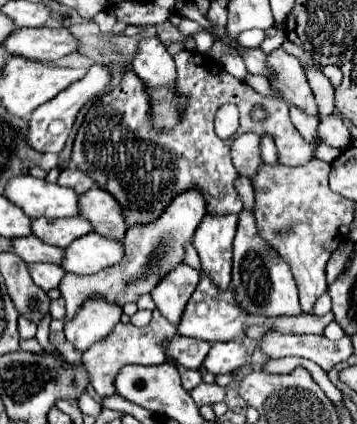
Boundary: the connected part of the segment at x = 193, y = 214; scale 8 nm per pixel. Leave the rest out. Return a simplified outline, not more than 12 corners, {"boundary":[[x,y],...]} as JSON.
{"boundary":[[180,193],[150,225],[126,231],[126,255],[96,275],[66,273],[64,319],[90,299],[136,303],[184,263],[206,201]]}

